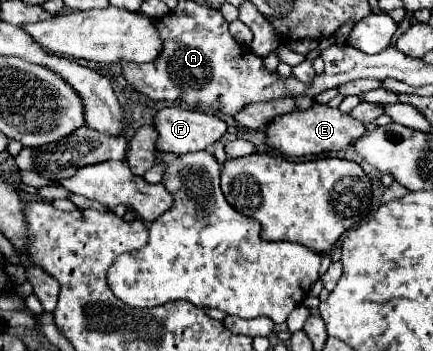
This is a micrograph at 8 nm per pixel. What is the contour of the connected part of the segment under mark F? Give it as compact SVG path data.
M164 107L162 111L156 113L154 125L158 127L158 133L160 133L156 149L160 153L174 153L174 155L204 151L210 145L214 145L228 129L226 121L216 115L208 115L208 113L192 111L192 109L182 109L182 107Z

